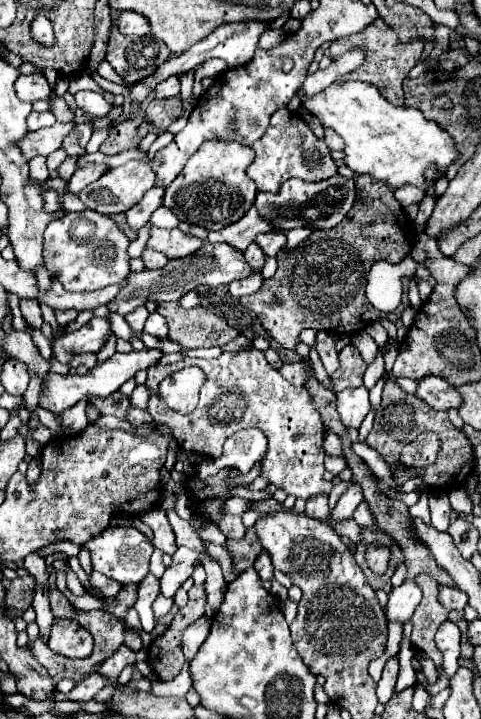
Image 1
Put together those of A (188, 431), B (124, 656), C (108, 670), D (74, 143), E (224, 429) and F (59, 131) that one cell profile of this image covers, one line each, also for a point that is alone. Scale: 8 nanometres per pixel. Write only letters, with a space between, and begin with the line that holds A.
A E
B C
D
F

